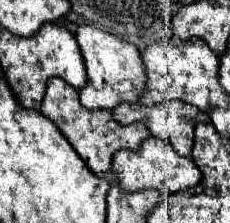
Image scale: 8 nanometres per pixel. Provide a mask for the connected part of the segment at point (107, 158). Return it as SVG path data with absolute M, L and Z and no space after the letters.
M58 77L48 81L46 95L44 95L40 111L56 123L56 127L64 133L64 137L70 141L70 145L76 149L76 153L82 157L82 161L98 177L104 177L110 173L112 155L118 149L124 149L124 147L138 149L140 143L150 135L148 127L140 121L132 123L130 127L120 127L108 109L86 109L86 107L82 107L78 101L78 91L72 85L68 85L64 79L58 79Z

